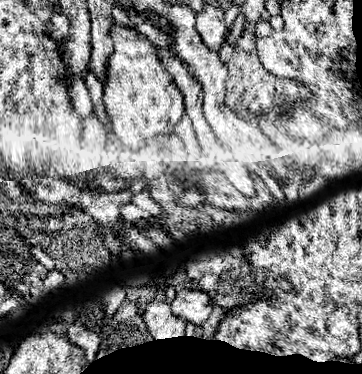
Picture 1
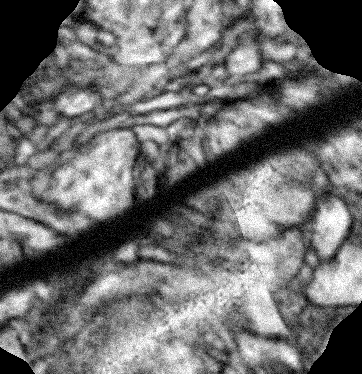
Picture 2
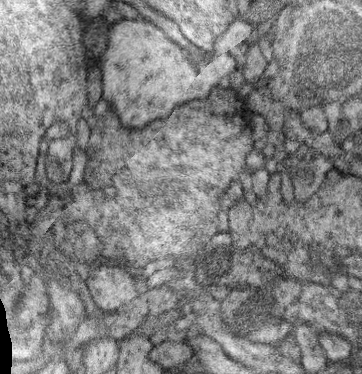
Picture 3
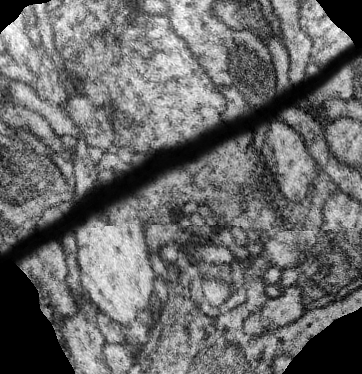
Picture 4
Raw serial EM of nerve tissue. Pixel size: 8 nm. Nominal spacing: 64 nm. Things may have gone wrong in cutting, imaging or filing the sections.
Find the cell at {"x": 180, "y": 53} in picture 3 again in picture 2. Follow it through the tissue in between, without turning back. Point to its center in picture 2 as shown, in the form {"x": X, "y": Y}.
{"x": 101, "y": 169}

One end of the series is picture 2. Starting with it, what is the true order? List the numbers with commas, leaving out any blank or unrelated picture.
2, 1, 4, 3

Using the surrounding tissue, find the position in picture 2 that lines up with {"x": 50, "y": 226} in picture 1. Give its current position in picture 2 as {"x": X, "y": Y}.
{"x": 95, "y": 343}

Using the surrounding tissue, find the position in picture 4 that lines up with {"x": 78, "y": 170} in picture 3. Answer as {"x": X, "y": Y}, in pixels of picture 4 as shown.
{"x": 209, "y": 256}

